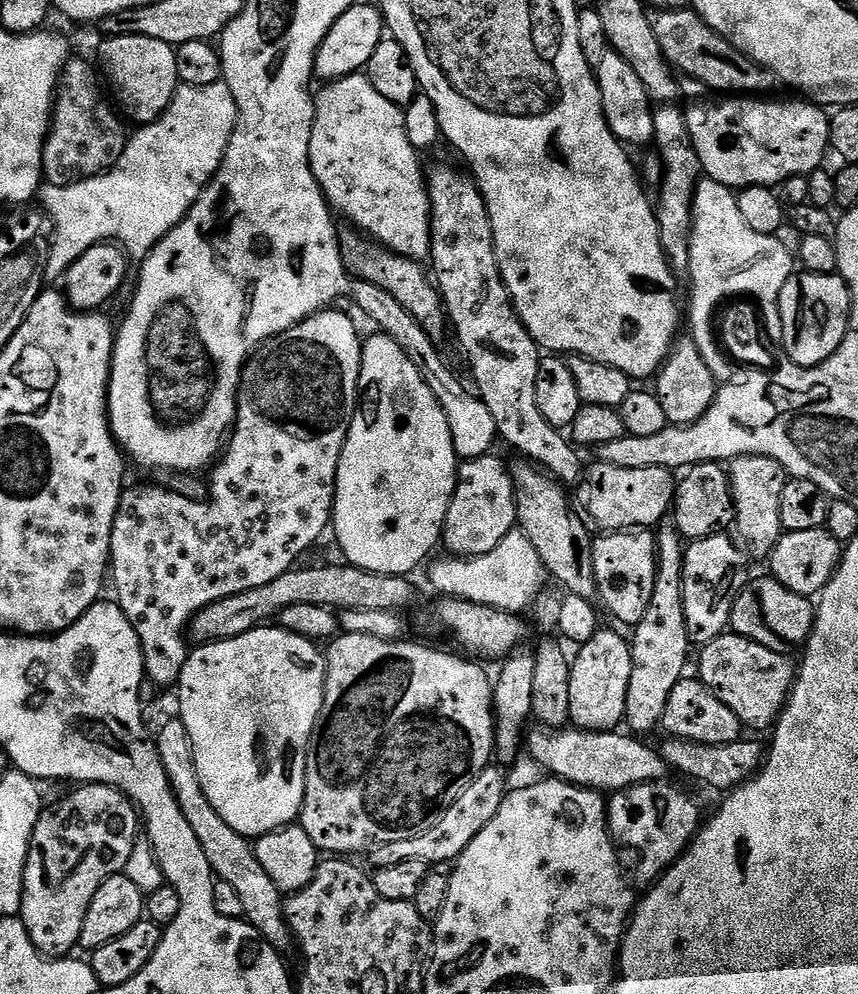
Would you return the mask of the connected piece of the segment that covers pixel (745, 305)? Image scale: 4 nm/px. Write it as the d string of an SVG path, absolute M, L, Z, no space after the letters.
M736 288L736 292L724 292L712 313L708 316L708 329L712 331L712 345L723 348L737 365L749 364L752 370L768 370L773 367L772 355L781 351L784 339L777 325L768 317L764 300L748 288Z

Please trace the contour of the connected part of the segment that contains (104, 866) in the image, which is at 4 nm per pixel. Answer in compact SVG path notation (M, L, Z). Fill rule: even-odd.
M91 782L73 788L76 789L69 796L62 797L49 808L47 805L41 811L30 838L24 867L24 893L18 918L26 926L30 942L34 942L41 956L49 958L67 957L71 953L68 951L79 945L82 922L86 922L86 910L90 910L90 902L94 894L98 894L98 886L102 886L106 878L123 873L126 862L130 862L130 854L134 854L134 846L138 843L137 809L120 789L111 788L109 784Z

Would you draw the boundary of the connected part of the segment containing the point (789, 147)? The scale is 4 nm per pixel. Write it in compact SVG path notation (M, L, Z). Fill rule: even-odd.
M712 98L716 100L700 100L697 104L688 104L686 111L688 114L688 125L690 126L690 138L694 138L694 150L698 150L698 158L702 162L702 166L704 167L704 176L707 179L713 180L714 182L718 182L722 186L726 186L727 188L731 188L733 190L743 190L746 188L772 188L773 185L780 184L784 179L794 178L795 176L805 176L807 177L808 173L816 171L817 168L821 167L825 163L824 155L829 155L830 145L828 142L828 121L830 119L829 113L825 111L823 107L817 106L815 103L809 102L804 98L796 98L800 100L772 100L776 98Z

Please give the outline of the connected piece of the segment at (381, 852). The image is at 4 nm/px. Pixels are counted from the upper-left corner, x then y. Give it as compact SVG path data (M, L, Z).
M489 766L486 770L482 770L482 774L478 774L478 778L474 778L474 782L470 782L470 786L466 786L466 790L458 794L450 810L446 810L446 814L442 814L442 818L434 822L430 830L414 838L406 838L402 842L386 842L373 847L370 852L373 865L376 868L385 868L398 866L398 862L417 860L431 866L456 861L464 853L466 846L470 846L470 842L474 842L474 838L478 838L478 834L486 830L487 824L498 814L498 806L502 806L505 796L510 791L510 784L504 781L504 776L499 770L501 771L496 766Z

